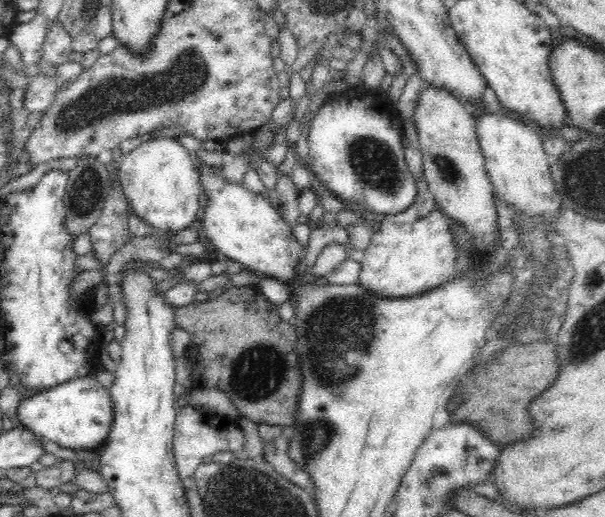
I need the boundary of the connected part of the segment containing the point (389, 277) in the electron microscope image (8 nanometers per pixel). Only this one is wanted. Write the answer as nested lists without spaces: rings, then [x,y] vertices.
[[[438,207],[410,223],[394,223],[384,218],[364,250],[359,284],[377,296],[390,298],[414,296],[449,282],[456,272],[458,258],[452,221]]]

